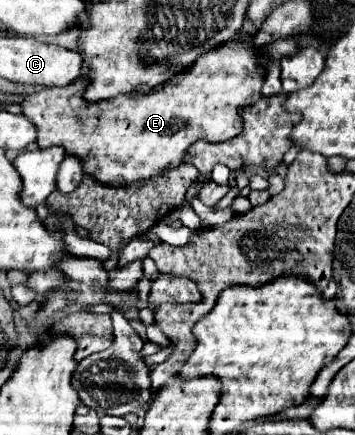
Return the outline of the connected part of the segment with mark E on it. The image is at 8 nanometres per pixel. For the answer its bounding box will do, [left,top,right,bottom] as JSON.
[21,33,271,187]

